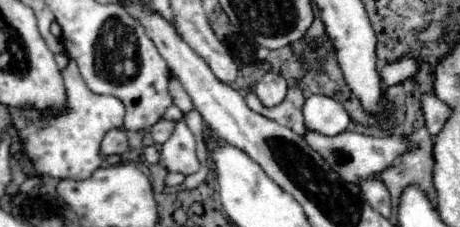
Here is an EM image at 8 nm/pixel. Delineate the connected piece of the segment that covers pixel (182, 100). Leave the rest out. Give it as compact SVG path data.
M173 75L171 81L169 81L169 93L171 93L171 97L173 97L173 103L175 103L183 113L187 113L187 111L193 109L193 103L191 103L189 93L183 89L183 85L179 83L179 79L177 79L175 75Z

